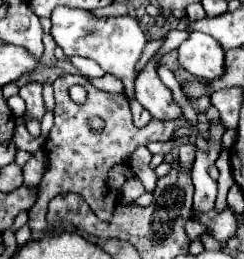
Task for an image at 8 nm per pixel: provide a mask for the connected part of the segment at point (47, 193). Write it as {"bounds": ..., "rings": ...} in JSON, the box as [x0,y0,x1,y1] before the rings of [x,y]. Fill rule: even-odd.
{"bounds":[28,75,186,241],"rings":[[[66,75],[54,81],[54,97],[56,97],[56,109],[54,109],[54,127],[46,139],[46,155],[48,155],[48,169],[38,185],[38,201],[28,213],[28,227],[32,231],[32,241],[40,241],[46,233],[46,209],[50,199],[54,199],[60,193],[76,193],[80,195],[94,214],[100,220],[112,218],[120,187],[124,185],[124,171],[128,169],[128,161],[132,151],[138,145],[148,145],[150,141],[168,141],[176,127],[184,127],[186,119],[178,121],[158,121],[152,119],[146,127],[138,129],[132,123],[130,103],[124,95],[114,95],[96,89],[86,77],[80,75]],[[72,85],[82,85],[86,89],[86,101],[74,103],[68,95],[68,89]],[[102,117],[106,121],[106,129],[102,133],[94,133],[88,127],[88,119]]]}

